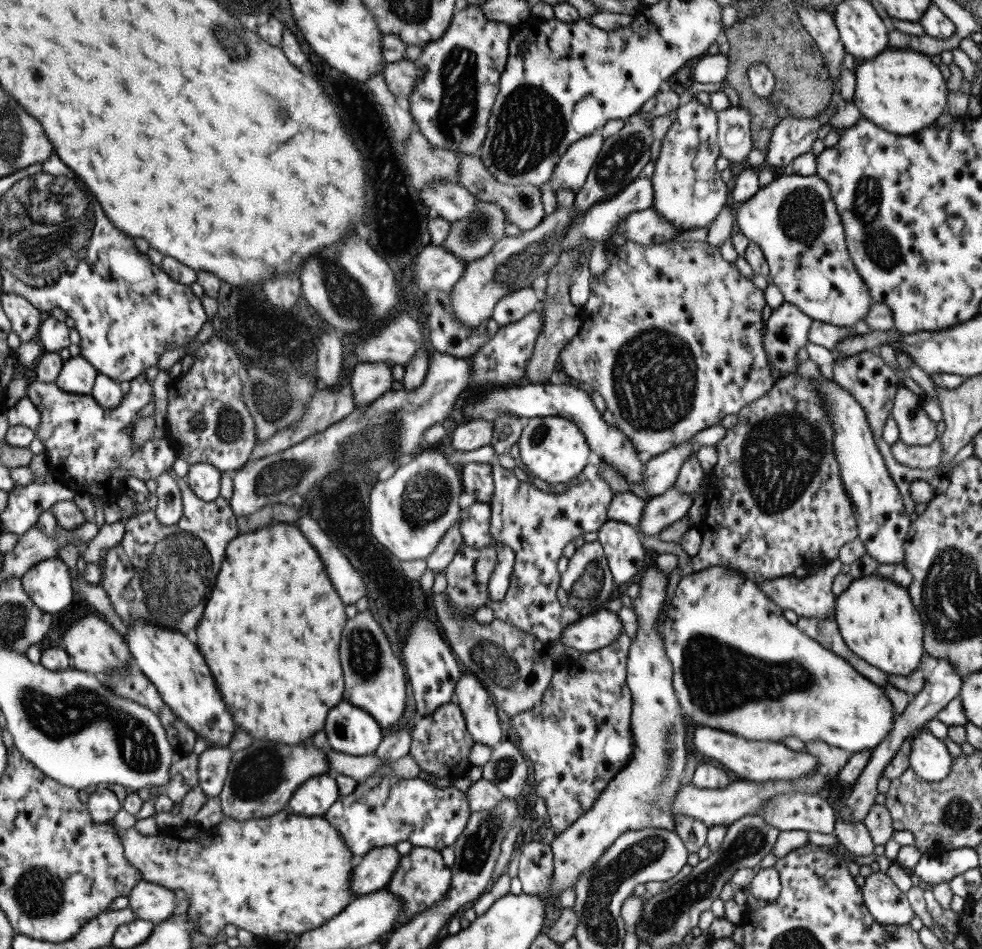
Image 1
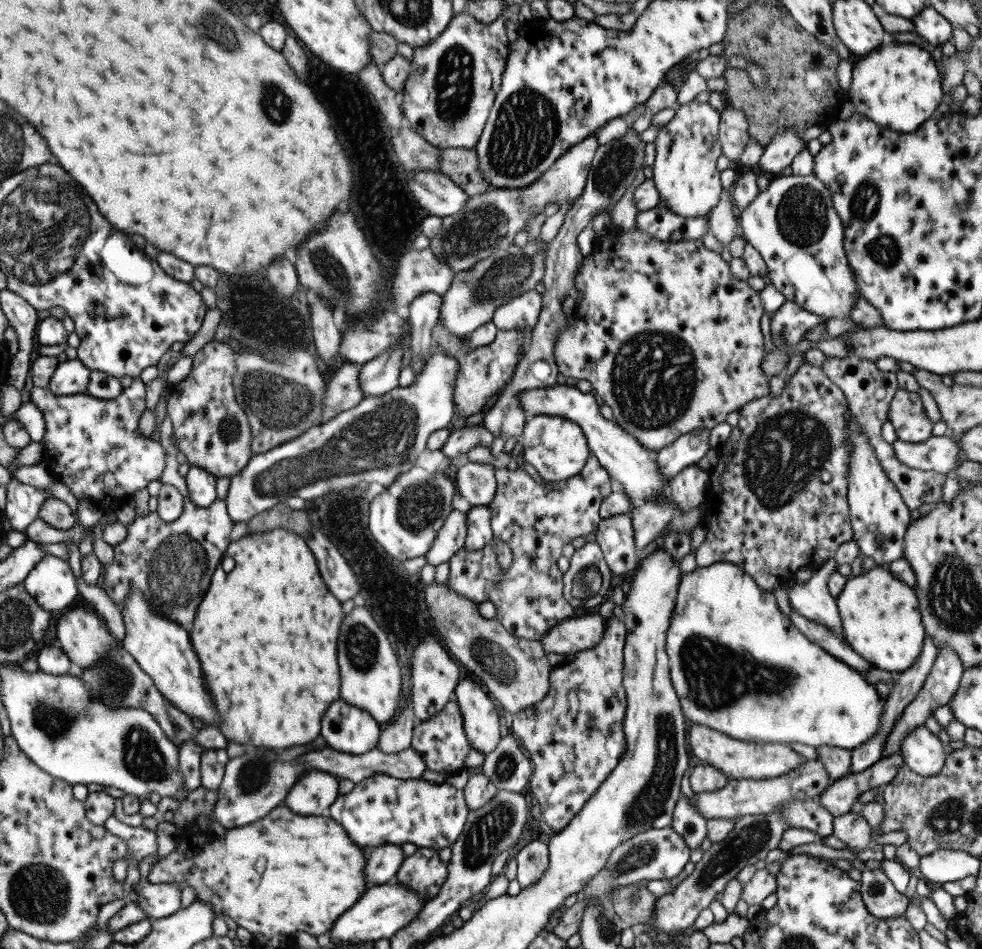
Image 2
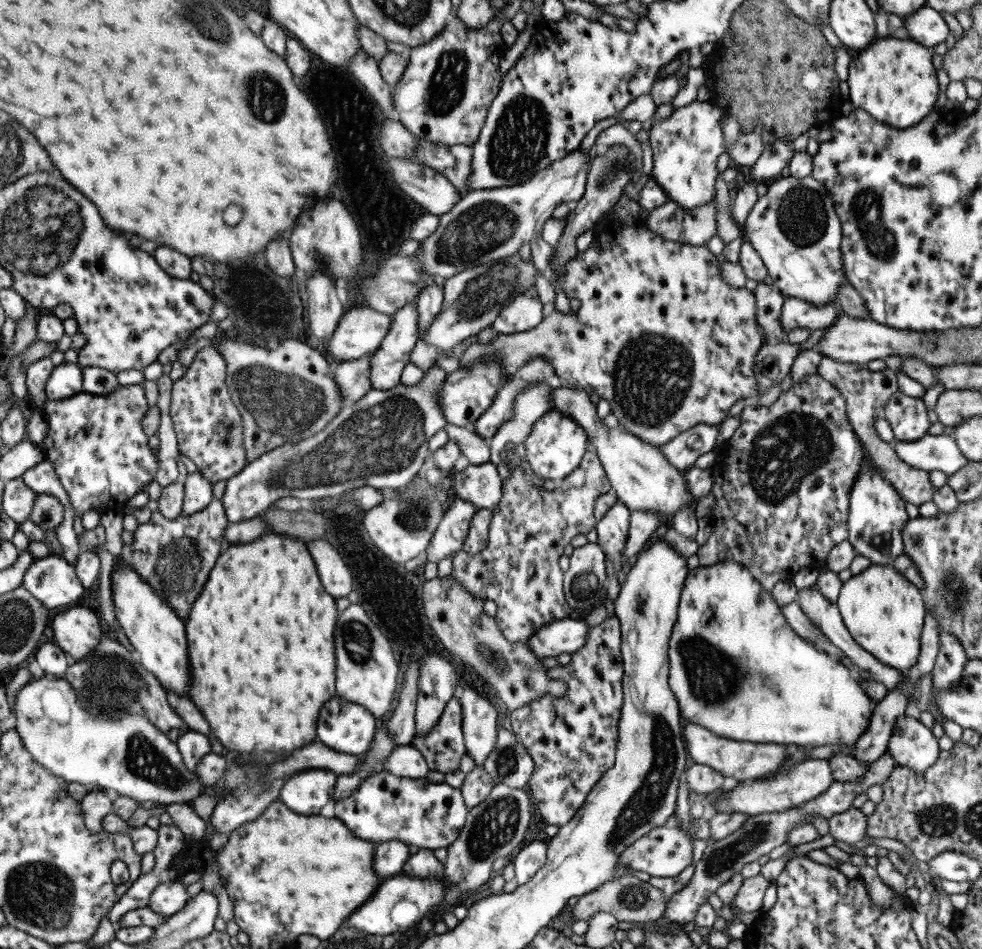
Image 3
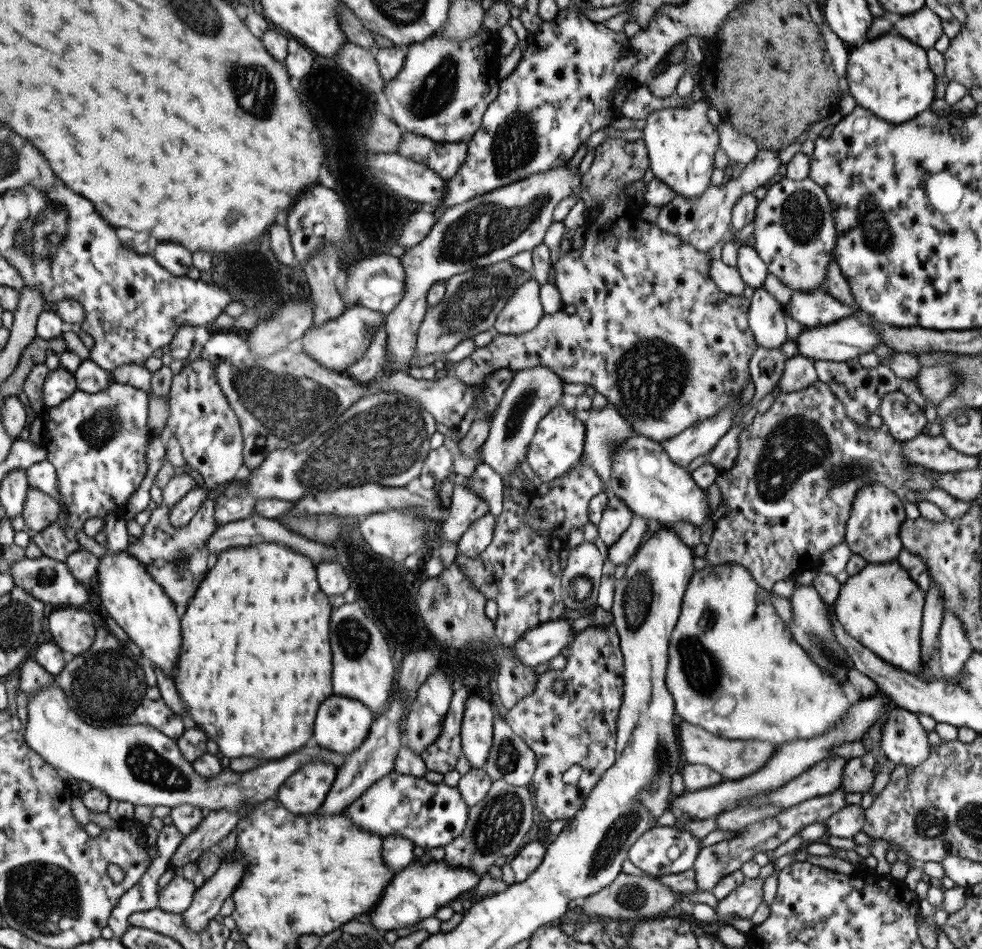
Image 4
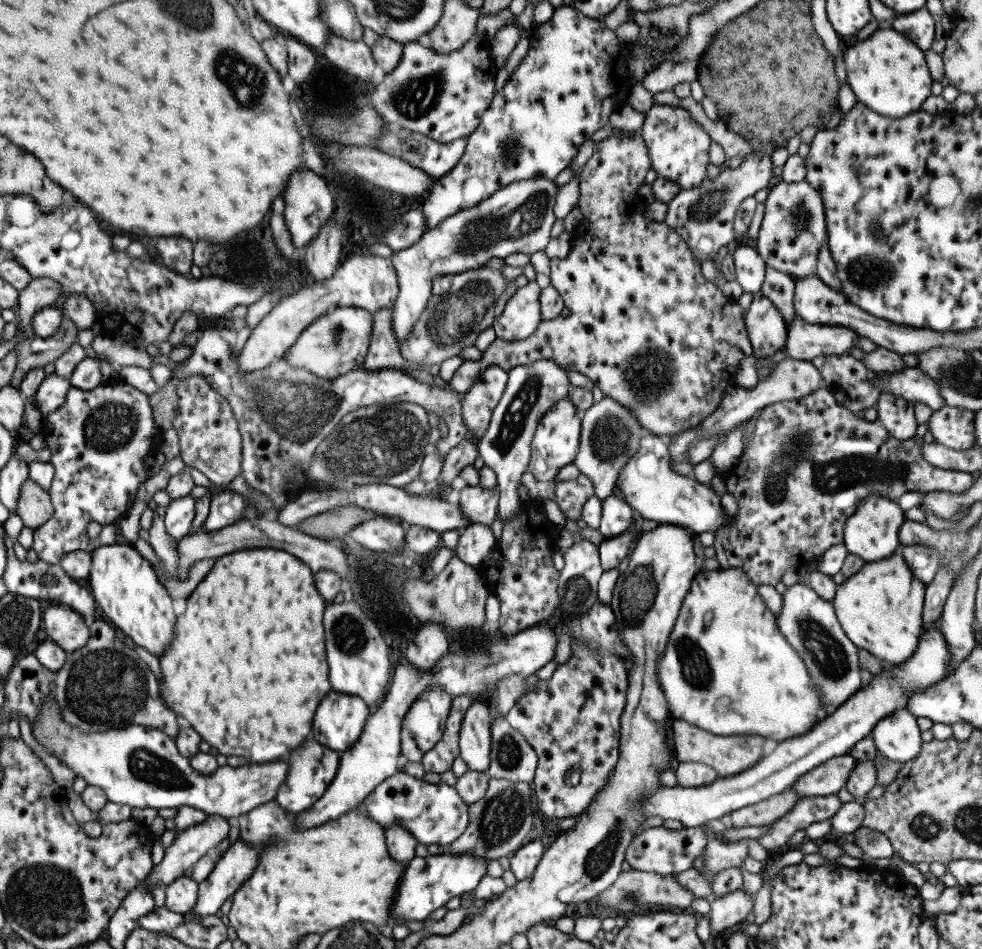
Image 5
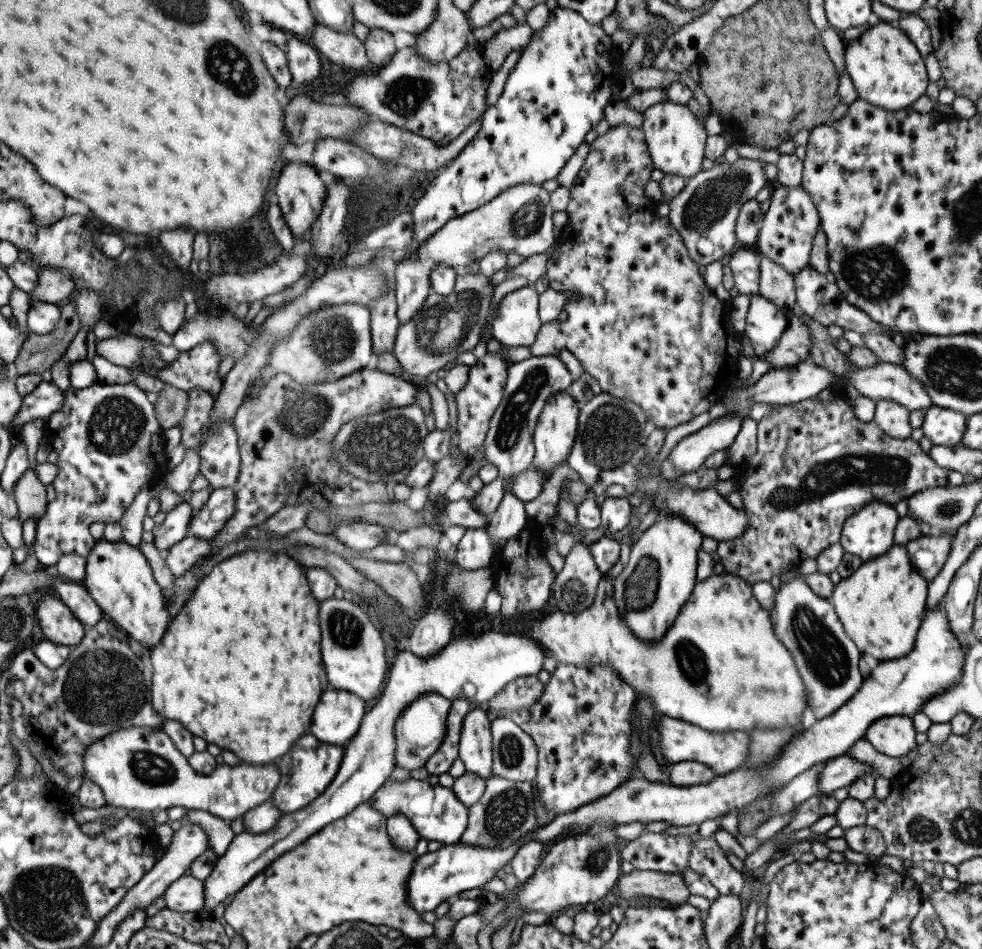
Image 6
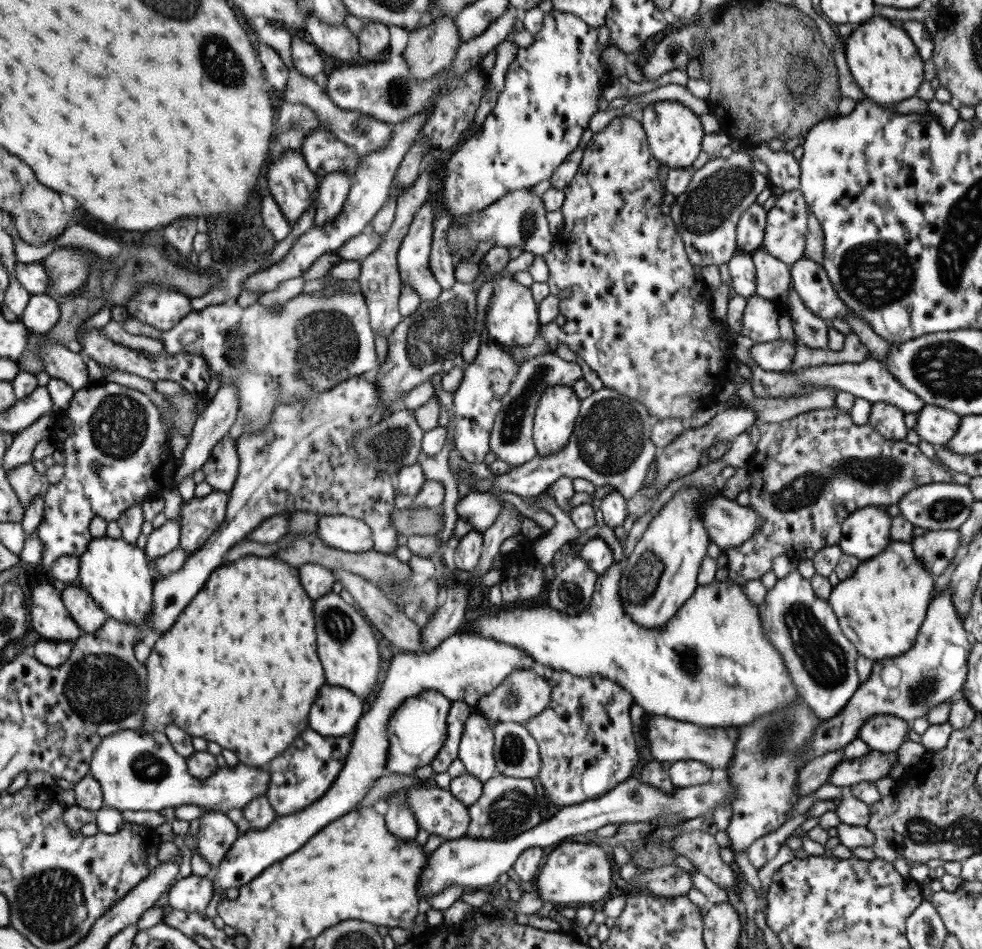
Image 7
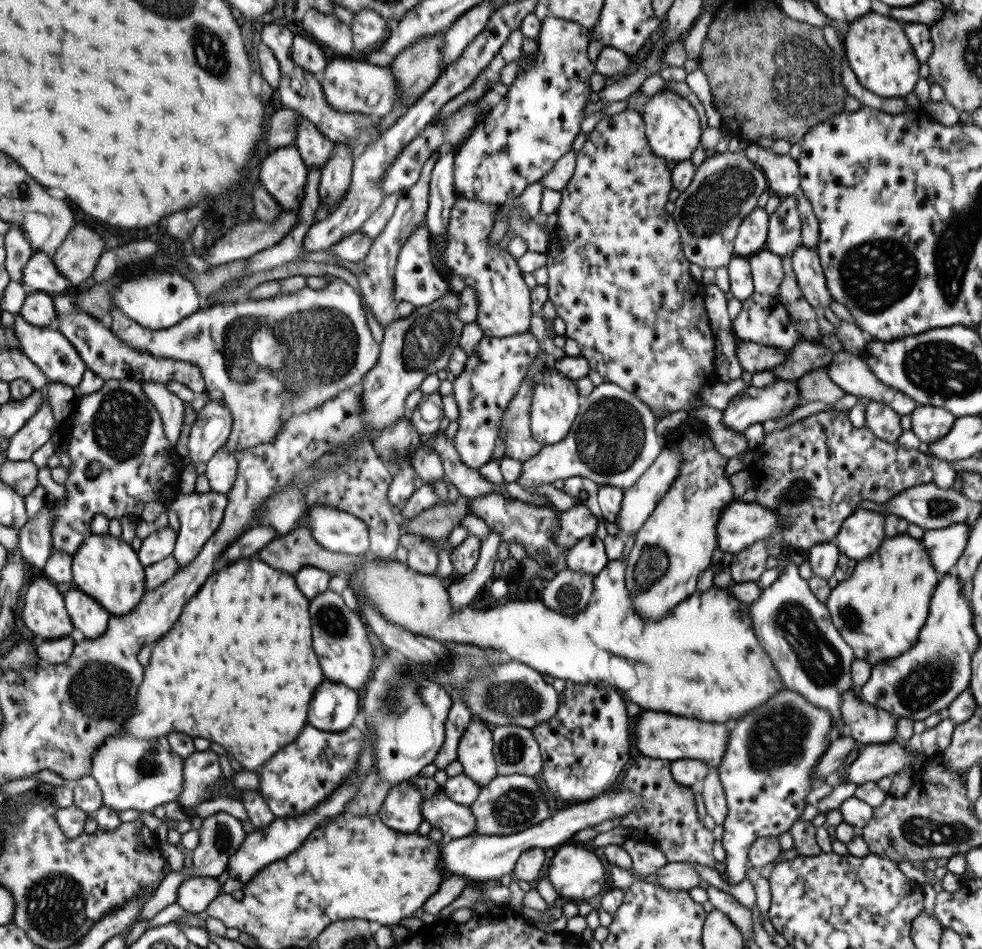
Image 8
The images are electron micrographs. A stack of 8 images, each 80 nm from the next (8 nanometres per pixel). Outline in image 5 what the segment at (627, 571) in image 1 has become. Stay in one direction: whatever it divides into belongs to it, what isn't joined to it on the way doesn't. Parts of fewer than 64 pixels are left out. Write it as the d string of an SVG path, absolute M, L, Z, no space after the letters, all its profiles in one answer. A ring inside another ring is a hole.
M611 494L601 501L600 524L597 530L603 540L615 538L633 525L631 507L621 496Z

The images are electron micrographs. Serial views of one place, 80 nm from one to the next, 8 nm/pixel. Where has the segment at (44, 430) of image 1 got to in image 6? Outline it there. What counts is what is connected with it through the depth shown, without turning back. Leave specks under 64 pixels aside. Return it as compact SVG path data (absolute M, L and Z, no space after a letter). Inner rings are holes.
M97 383L82 389L70 386L64 392L62 405L46 419L43 434L52 451L57 454L58 468L55 480L44 485L46 488L44 513L35 524L35 537L31 548L35 553L35 560L43 568L52 570L59 558L64 555L75 554L86 559L97 542L88 532L89 525L94 522L105 525L118 523L135 495L159 470L165 470L167 458L161 442L163 429L155 415L154 406L147 401L145 393L133 383L112 385Z

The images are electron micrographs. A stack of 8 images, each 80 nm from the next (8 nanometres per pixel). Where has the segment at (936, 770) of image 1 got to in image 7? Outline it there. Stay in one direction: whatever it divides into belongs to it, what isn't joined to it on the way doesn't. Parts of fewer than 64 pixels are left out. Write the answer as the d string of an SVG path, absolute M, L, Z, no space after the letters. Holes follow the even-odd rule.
M873 715L866 718L856 732L856 738L867 744L869 749L878 750L884 753L895 753L901 742L907 739L907 727L911 722L891 715Z

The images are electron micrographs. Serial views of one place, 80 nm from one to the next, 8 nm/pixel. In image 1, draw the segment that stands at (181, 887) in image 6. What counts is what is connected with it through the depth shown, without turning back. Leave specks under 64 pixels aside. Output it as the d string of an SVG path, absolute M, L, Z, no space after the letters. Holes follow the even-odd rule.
M141 879L126 898L135 918L155 924L172 915L176 906L173 895L172 890Z

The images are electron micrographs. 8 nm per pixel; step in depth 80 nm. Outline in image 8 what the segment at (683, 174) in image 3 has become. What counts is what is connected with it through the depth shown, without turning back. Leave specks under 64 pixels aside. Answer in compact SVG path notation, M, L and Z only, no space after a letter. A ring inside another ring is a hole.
M662 89L652 96L640 113L644 125L646 141L651 152L667 161L678 162L689 160L689 156L700 142L701 129L696 111L685 98L671 90Z

